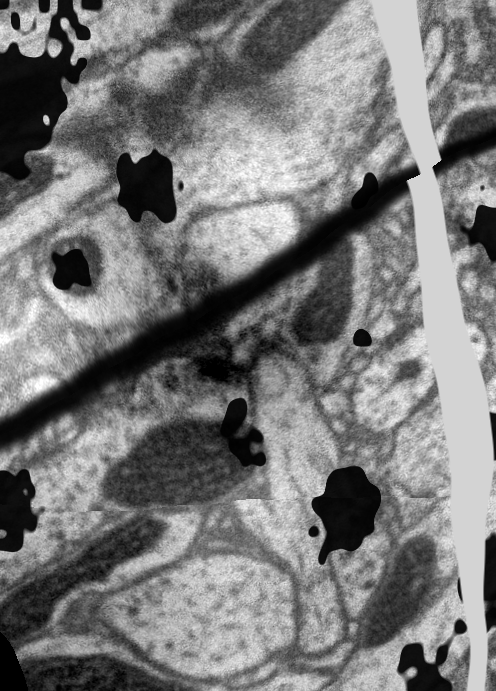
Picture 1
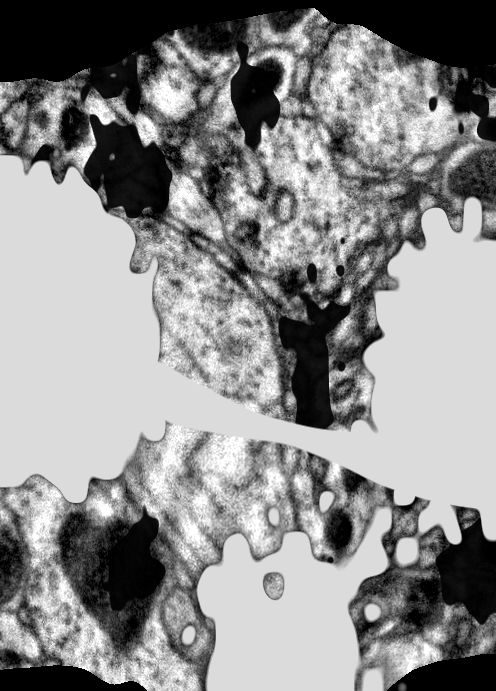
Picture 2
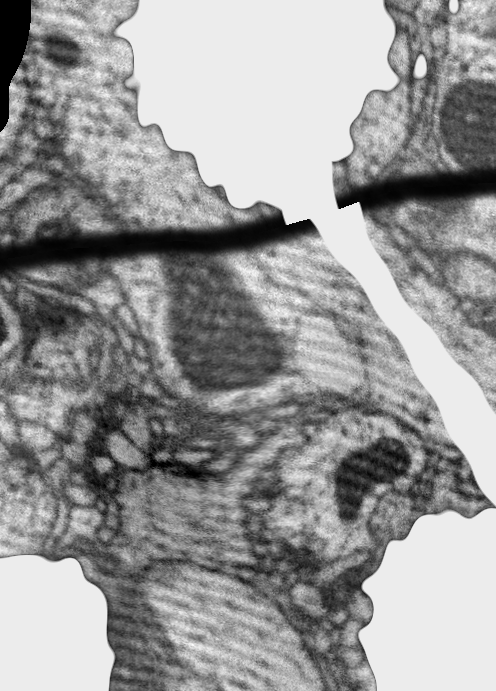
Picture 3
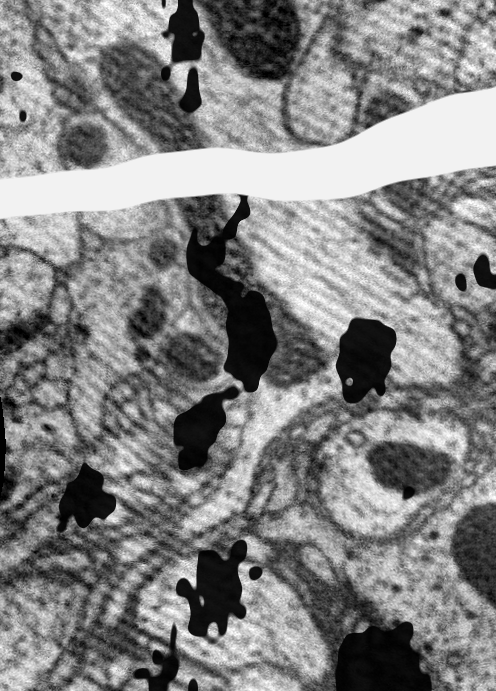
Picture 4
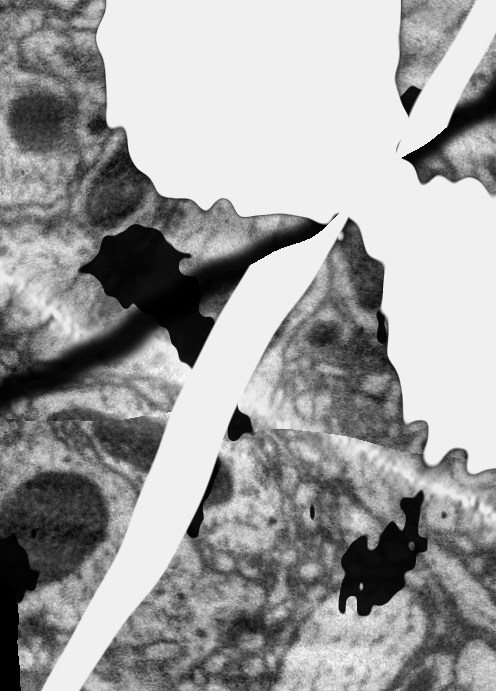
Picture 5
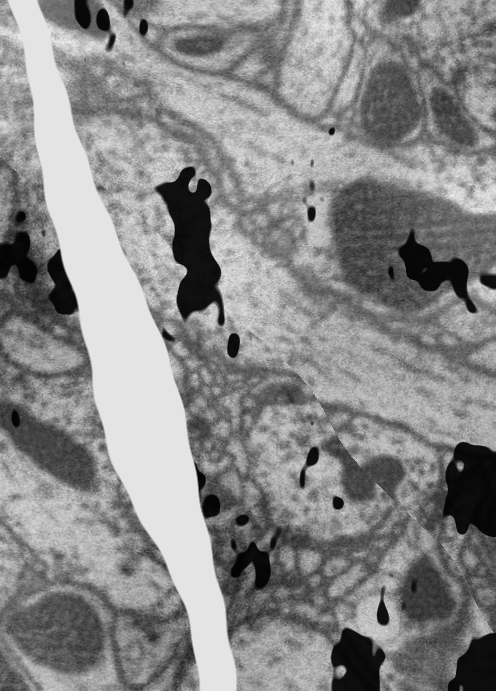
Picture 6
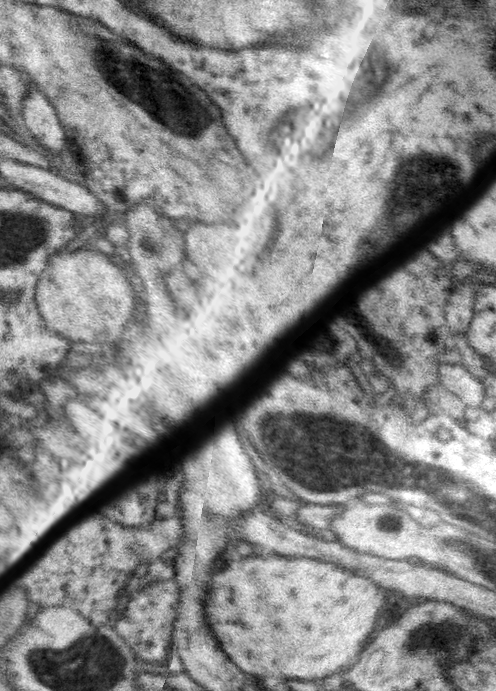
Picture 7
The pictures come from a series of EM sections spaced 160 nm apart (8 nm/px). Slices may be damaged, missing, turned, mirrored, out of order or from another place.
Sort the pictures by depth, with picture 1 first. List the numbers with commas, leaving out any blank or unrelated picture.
1, 7, 4, 5, 3, 2, 6

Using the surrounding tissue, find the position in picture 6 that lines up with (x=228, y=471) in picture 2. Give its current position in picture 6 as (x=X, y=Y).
(x=325, y=371)

